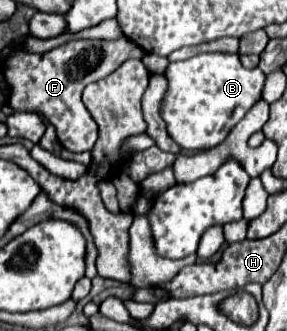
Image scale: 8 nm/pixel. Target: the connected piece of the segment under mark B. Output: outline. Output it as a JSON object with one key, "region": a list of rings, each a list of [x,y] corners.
{"region":[[[202,53],[188,61],[170,63],[166,69],[168,77],[168,93],[162,107],[162,117],[168,123],[170,137],[178,143],[182,149],[203,150],[216,147],[222,143],[230,129],[242,121],[242,117],[262,99],[262,89],[266,75],[260,69],[244,69],[238,55],[228,53]]]}

